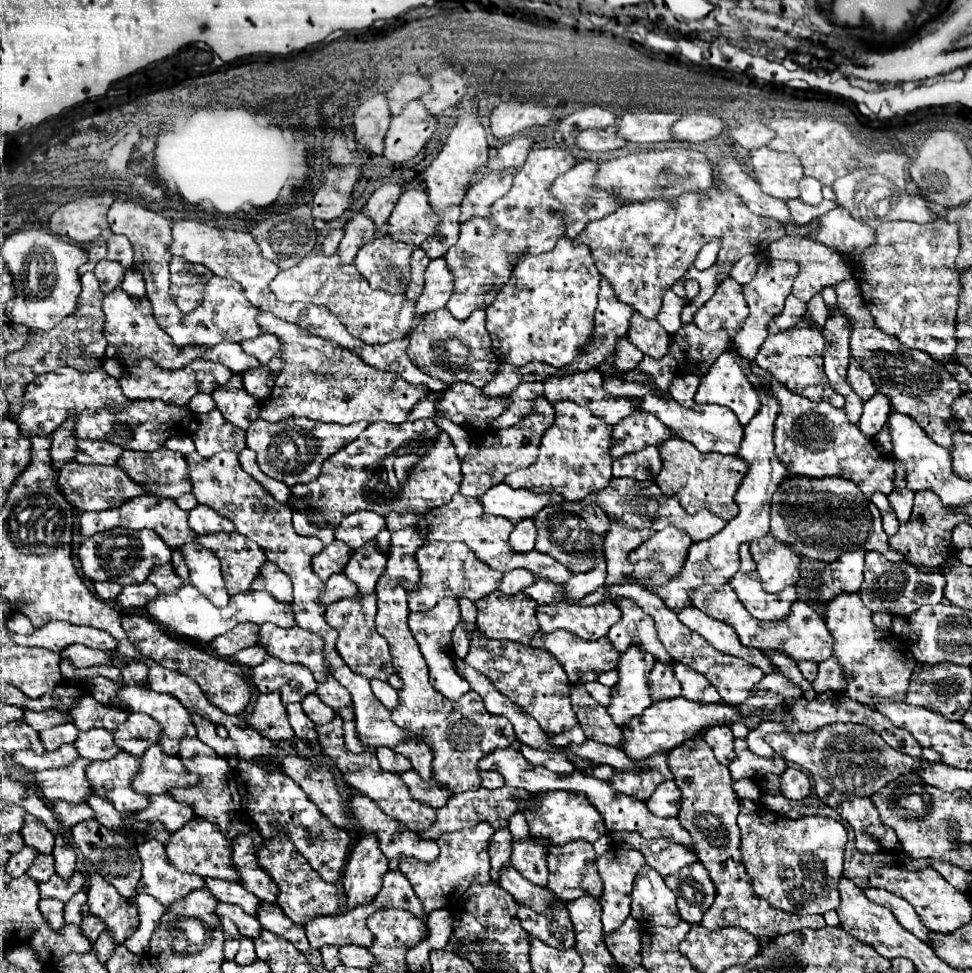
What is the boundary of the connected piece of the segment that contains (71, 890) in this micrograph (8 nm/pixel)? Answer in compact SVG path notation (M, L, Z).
M75 873L69 881L53 875L49 881L39 883L39 891L41 891L41 899L59 899L63 903L67 903L71 899L71 895L75 895L77 891L81 891L85 885L85 875L83 873Z

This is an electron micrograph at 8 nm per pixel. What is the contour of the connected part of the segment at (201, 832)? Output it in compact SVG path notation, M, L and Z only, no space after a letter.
M195 817L193 821L185 823L179 831L175 831L165 845L169 863L183 871L183 873L195 873L199 877L213 877L213 879L227 879L237 881L237 873L231 867L231 841L227 841L217 825L203 821L201 817Z

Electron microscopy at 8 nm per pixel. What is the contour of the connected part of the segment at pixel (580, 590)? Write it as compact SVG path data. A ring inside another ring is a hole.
M601 559L597 563L597 569L591 569L589 573L575 573L567 583L565 583L565 589L567 589L567 597L565 601L573 603L581 597L585 597L587 593L595 591L599 585L605 583L605 559Z

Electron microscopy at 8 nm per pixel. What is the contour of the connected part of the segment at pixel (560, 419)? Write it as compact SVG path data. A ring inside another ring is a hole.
M573 401L555 403L555 423L543 433L539 445L539 457L533 465L517 469L505 477L505 483L513 489L527 489L531 493L557 493L567 501L581 501L589 493L595 493L611 481L611 425L605 425L599 417L593 417L589 409L575 405Z

